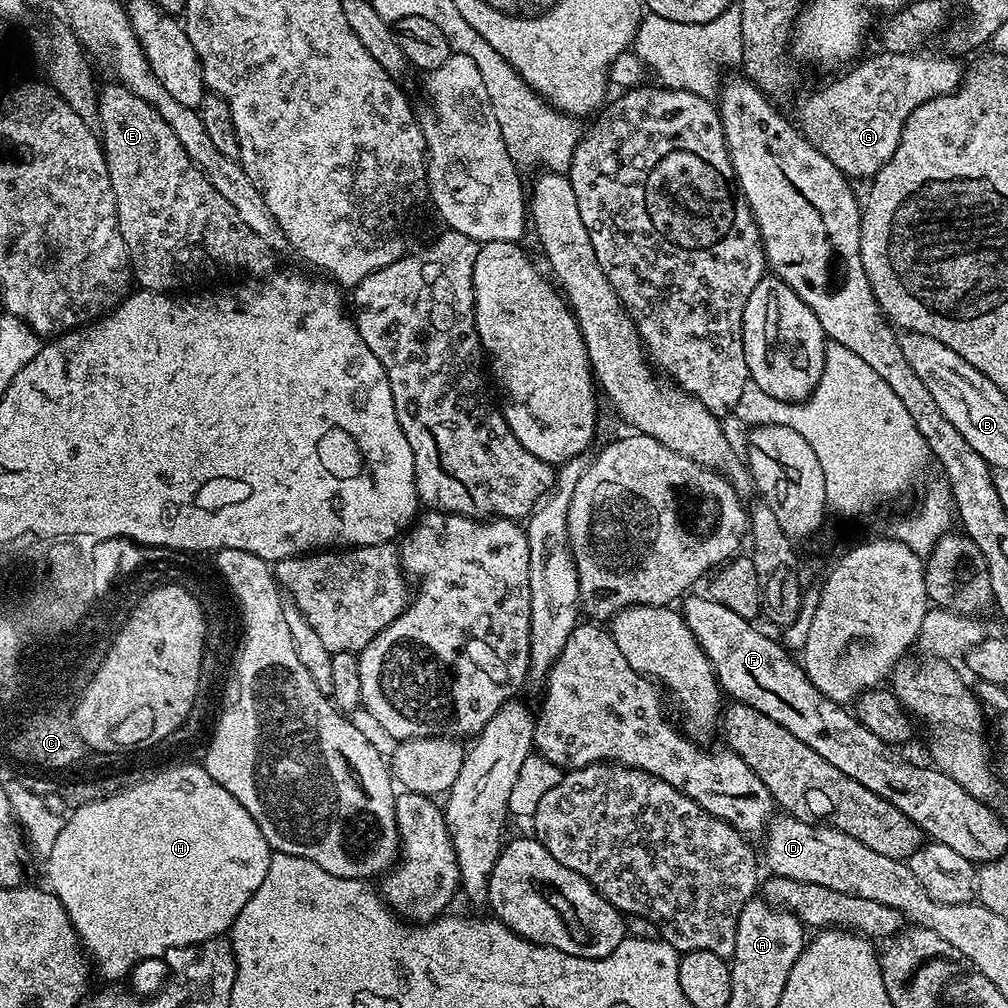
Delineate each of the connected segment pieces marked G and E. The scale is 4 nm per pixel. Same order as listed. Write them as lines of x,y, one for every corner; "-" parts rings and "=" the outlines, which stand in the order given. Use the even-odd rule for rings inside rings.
877,53
853,65
850,72
823,91
810,95
799,106
796,117
797,127
807,140
852,180
875,176
900,145
906,118
926,101
956,91
963,81
963,67
952,56
=
109,82
99,89
99,112
99,131
116,199
118,226
122,242
128,247
130,271
141,289
176,294
191,289
188,287
199,280
212,280
227,272
249,272
252,275
249,277
260,278
273,271
272,251
238,218
238,210
210,186
206,174
189,158
182,142
178,142
178,134
174,134
170,122
154,106
135,96
126,85

